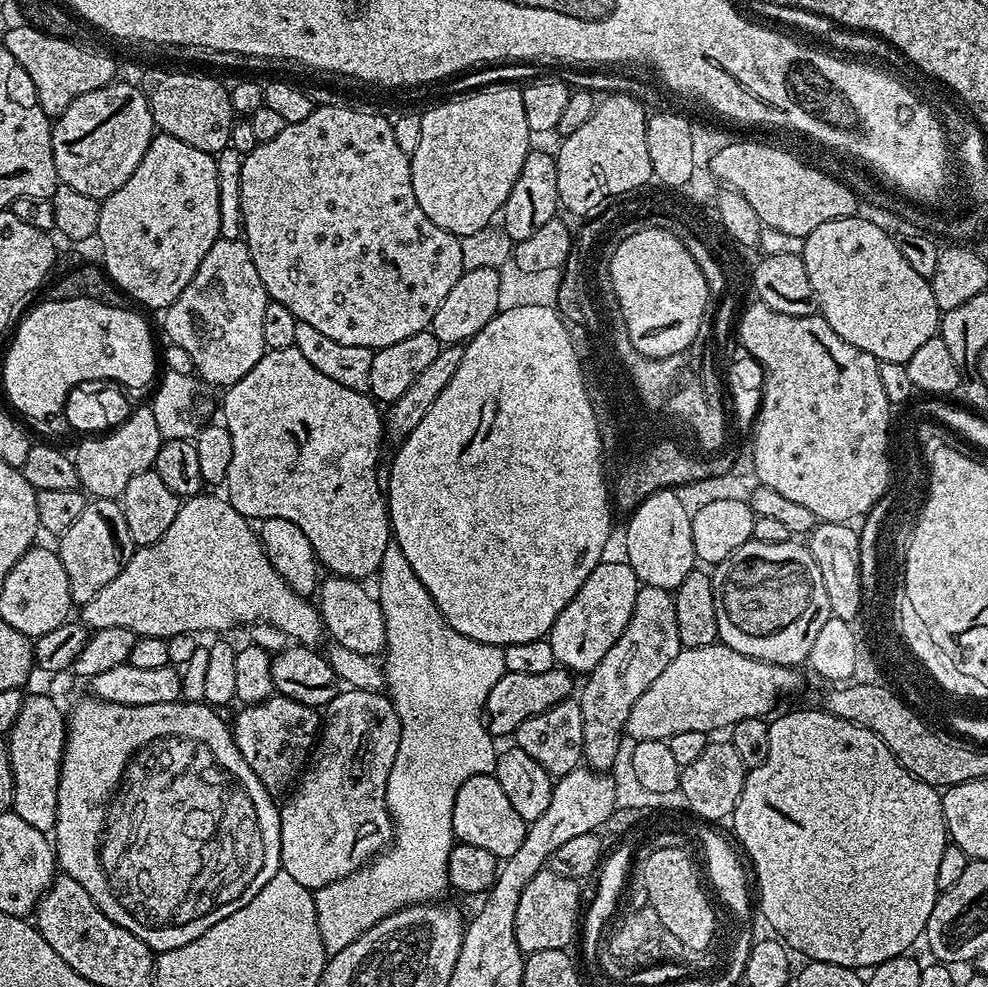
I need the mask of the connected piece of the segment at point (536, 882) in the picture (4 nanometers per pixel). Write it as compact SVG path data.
M545 870L534 874L530 882L526 882L526 890L522 890L522 898L518 901L518 914L514 914L514 934L521 952L537 952L538 950L567 949L572 939L577 939L578 925L582 920L582 900L580 904L581 885L570 878L562 878L562 874L554 874Z

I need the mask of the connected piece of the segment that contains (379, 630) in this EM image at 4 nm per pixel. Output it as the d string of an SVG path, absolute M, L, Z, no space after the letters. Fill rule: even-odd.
M325 575L318 589L318 607L320 618L324 622L324 630L333 641L346 650L354 650L354 654L362 654L373 658L384 651L384 615L380 609L379 599L364 589L359 580L347 580L345 576Z

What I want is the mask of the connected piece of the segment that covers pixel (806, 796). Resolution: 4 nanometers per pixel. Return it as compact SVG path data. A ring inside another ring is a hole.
M817 710L817 712L788 712L785 716L778 717L776 721L773 719L771 723L769 723L768 729L770 730L770 754L766 757L766 762L762 762L762 766L751 769L751 771L745 775L742 794L738 798L736 809L732 811L730 817L730 825L732 824L733 830L736 831L737 838L740 839L741 846L748 851L748 856L752 859L750 868L753 873L756 871L756 878L754 874L754 884L755 887L756 884L760 887L760 912L764 915L765 922L777 932L773 933L775 933L775 935L779 937L779 939L783 941L793 953L801 952L801 954L804 955L804 958L807 958L808 960L834 962L834 966L846 966L847 968L854 968L857 970L871 970L875 968L876 965L886 962L890 958L905 955L905 953L911 949L908 947L910 947L916 939L919 941L921 937L923 937L924 927L930 918L930 910L934 910L936 897L941 891L938 886L938 865L942 858L942 850L946 850L946 846L950 842L948 827L944 821L941 793L933 788L932 785L917 780L916 777L911 776L911 774L897 762L896 755L888 749L886 742L882 742L882 738L878 738L878 734L874 734L868 728L863 728L857 724L846 722L837 716L831 716L829 712L823 710Z

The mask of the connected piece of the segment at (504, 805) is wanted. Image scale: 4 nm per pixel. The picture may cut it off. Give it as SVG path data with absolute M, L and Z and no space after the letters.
M485 774L466 778L454 798L453 837L461 844L479 846L481 850L490 850L497 861L503 862L515 854L518 846L522 846L522 838L526 838L528 824L514 810L510 798L502 791L495 775Z

